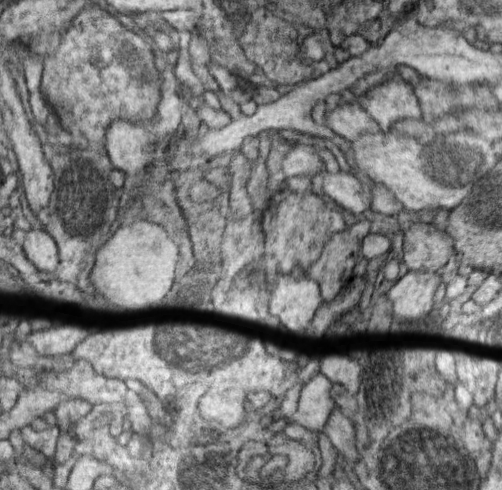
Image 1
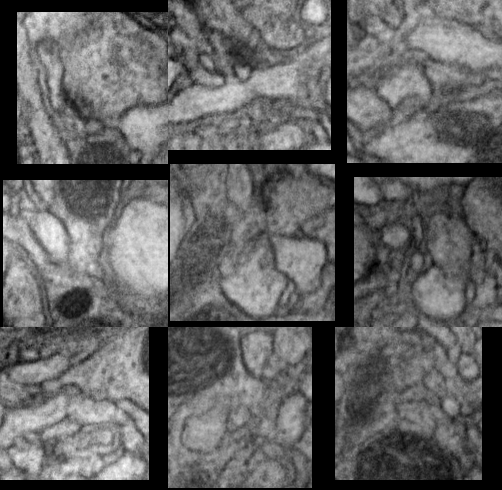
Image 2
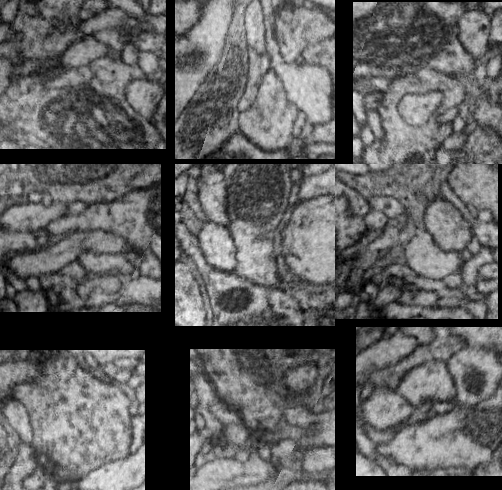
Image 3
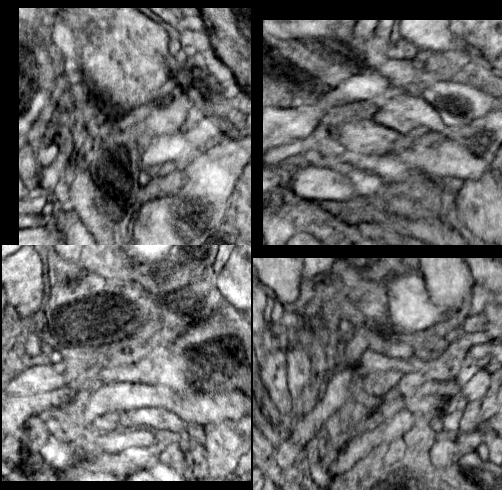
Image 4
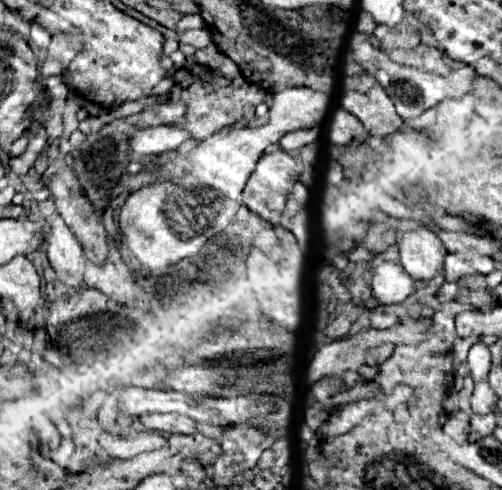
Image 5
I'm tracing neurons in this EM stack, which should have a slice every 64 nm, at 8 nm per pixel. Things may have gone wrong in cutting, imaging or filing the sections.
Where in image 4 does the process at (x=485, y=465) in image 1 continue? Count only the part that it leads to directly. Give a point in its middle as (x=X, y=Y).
(x=443, y=454)

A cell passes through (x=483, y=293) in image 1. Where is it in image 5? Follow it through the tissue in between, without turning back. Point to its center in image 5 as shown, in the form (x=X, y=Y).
(x=473, y=291)

